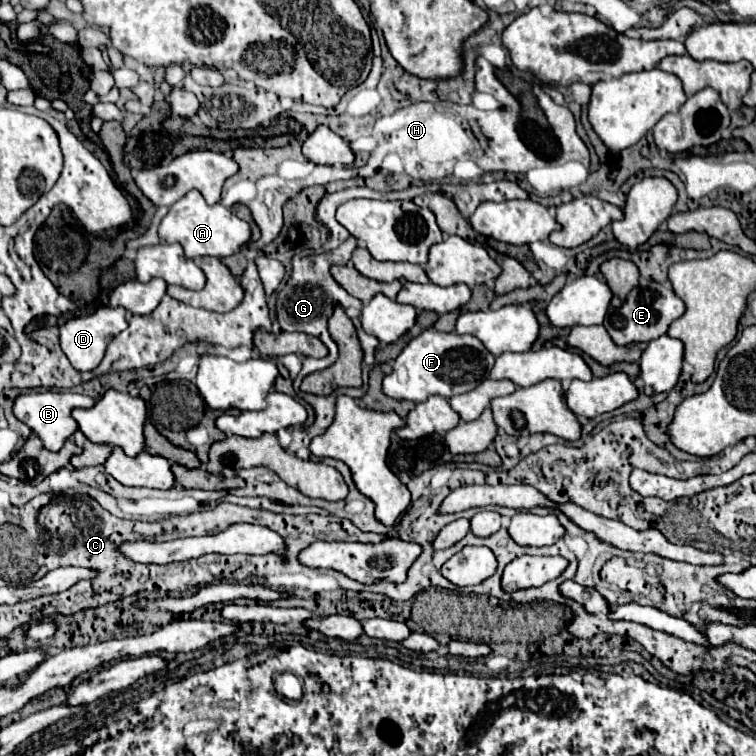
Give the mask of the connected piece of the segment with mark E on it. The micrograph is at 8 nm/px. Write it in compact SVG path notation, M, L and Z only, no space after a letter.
M650 281L646 287L634 287L618 309L612 309L604 319L604 327L618 345L628 345L634 341L652 341L668 331L668 325L684 315L684 301L668 285Z

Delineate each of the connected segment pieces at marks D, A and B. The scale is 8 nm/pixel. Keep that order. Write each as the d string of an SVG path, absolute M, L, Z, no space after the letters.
M100 307L100 309L96 309L90 315L74 317L74 319L68 319L64 325L60 325L62 351L66 353L68 361L78 371L92 371L94 367L98 367L98 363L102 361L102 355L104 355L110 339L128 327L124 313L126 311L122 307L116 307L116 309L112 309L112 307Z
M192 189L182 199L178 199L166 217L160 223L158 233L162 235L162 241L166 243L180 243L184 247L184 255L188 259L194 257L228 257L234 255L244 243L250 241L250 225L236 217L228 207L221 204L221 199L216 205L208 205L200 191Z
M42 391L42 393L26 393L18 395L14 399L14 415L22 423L26 423L44 443L48 451L60 451L64 441L78 429L78 423L72 419L72 409L74 407L92 407L96 401L88 395L80 393L58 393L58 391Z

